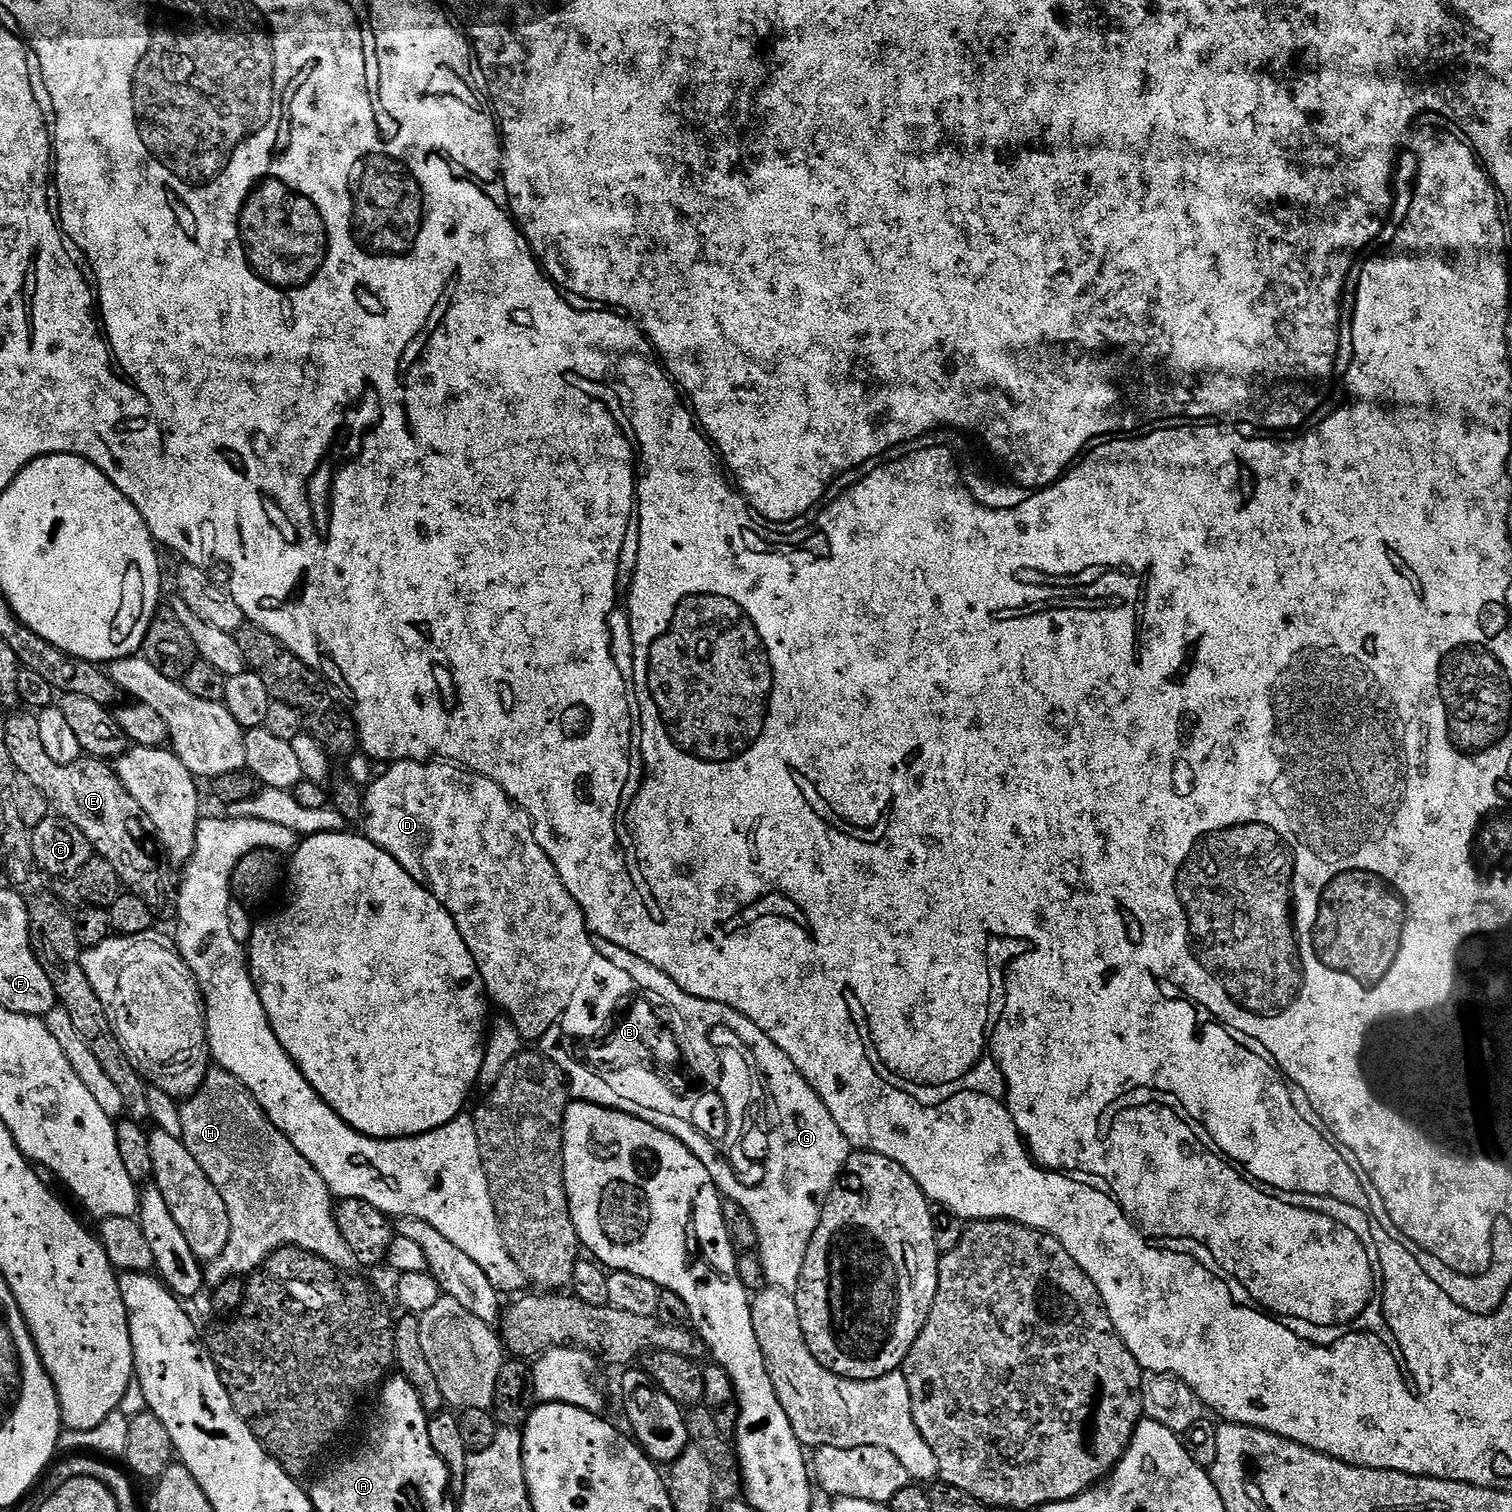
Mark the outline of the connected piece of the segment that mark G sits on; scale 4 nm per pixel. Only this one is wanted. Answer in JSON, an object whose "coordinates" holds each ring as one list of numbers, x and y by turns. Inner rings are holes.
{"coordinates":[[597,939,595,945,596,956,604,959,609,969,614,966,624,968,637,976,644,988,666,994,666,999,676,1004,676,1008,688,1008,688,1020,692,1020,692,1024,704,1024,704,1028,700,1028,706,1036,704,1044,714,1048,714,1054,722,1054,722,1050,735,1044,748,1048,756,1063,756,1077,744,1080,730,1090,720,1090,726,1078,726,1060,721,1055,716,1068,712,1068,712,1082,702,1082,700,1076,696,1080,692,1074,688,1074,688,1080,684,1074,682,1080,668,1074,668,1084,664,1084,664,1080,652,1080,652,1076,648,1076,648,1080,640,1076,640,1084,628,1084,628,1080,624,1080,622,1092,616,1094,596,1076,588,1075,579,1065,572,1064,576,1060,572,1060,570,1051,549,1047,546,1052,548,1059,564,1071,571,1095,576,1100,642,1118,685,1144,699,1158,702,1166,706,1166,721,1193,727,1199,738,1202,738,1206,750,1214,750,1222,754,1222,754,1230,758,1230,758,1255,769,1285,795,1293,802,1278,810,1238,820,1221,820,1211,854,1151,846,1134,838,1130,838,1122,830,1118,830,1110,826,1110,822,1098,818,1098,806,1078,802,1078,794,1062,790,1062,782,1049,766,1038,766,1034,762,1034,750,1018,725,1004,686,994,665,972,638,958,638,954,630,954,630,950,622,950,622,946,614,946,614,942],[710,1094,720,1100,741,1100,744,1105,728,1113,696,1112,695,1096]]}

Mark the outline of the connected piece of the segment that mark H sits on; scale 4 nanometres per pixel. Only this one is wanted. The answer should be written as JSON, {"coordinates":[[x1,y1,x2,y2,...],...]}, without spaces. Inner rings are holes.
{"coordinates":[[215,1066,209,1067,198,1091,179,1105,182,1120,182,1136,186,1150,194,1154,194,1162,202,1166,206,1178,220,1191,226,1202,226,1210,230,1214,230,1236,224,1252,207,1263,204,1281,217,1284,227,1280,247,1277,261,1268,269,1255,279,1248,301,1248,310,1254,320,1256,335,1268,348,1270,356,1264,350,1246,346,1246,346,1238,342,1238,342,1230,336,1225,334,1197,326,1186,322,1174,294,1150,294,1142,286,1138,282,1130,270,1122,270,1118,258,1106,258,1102,226,1070]]}

